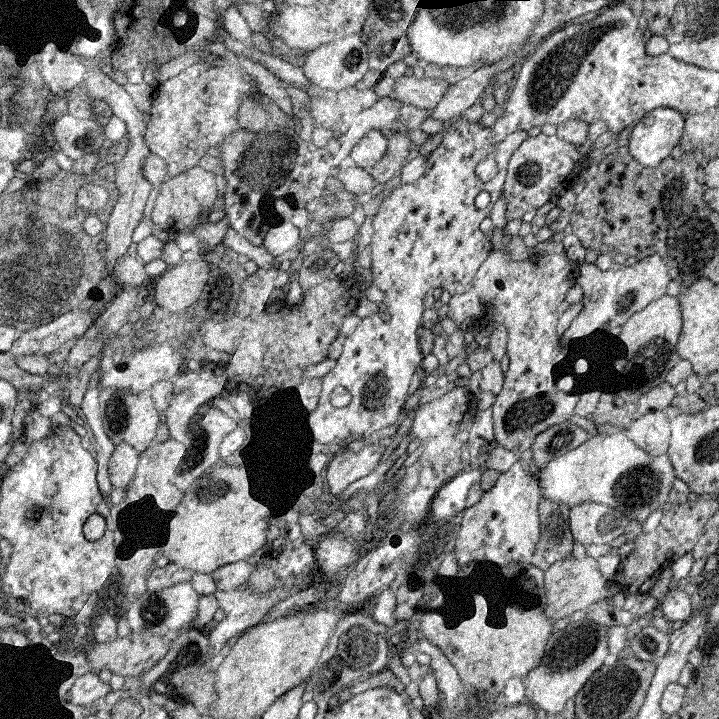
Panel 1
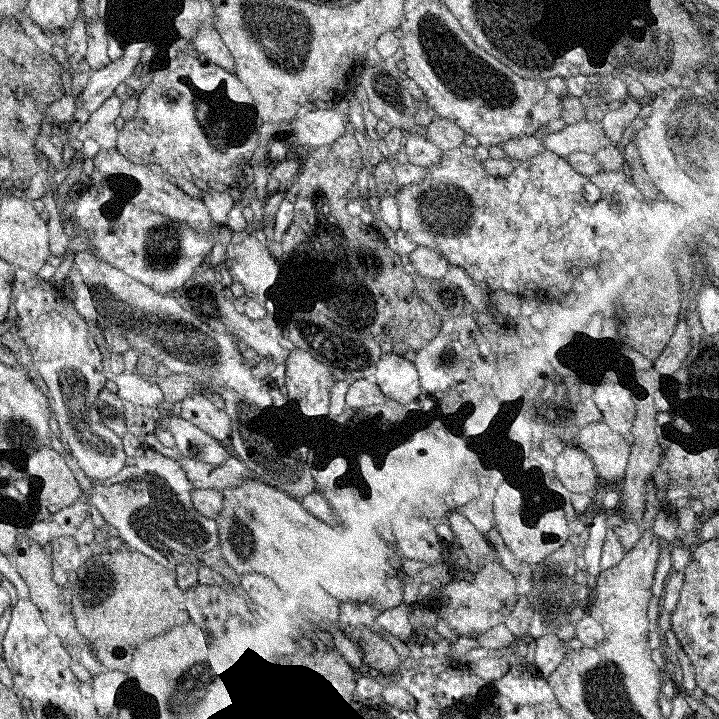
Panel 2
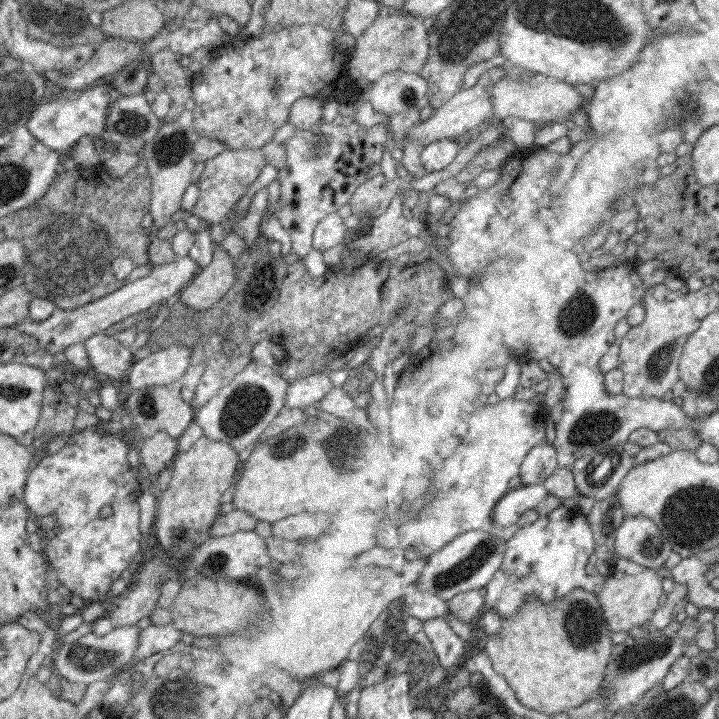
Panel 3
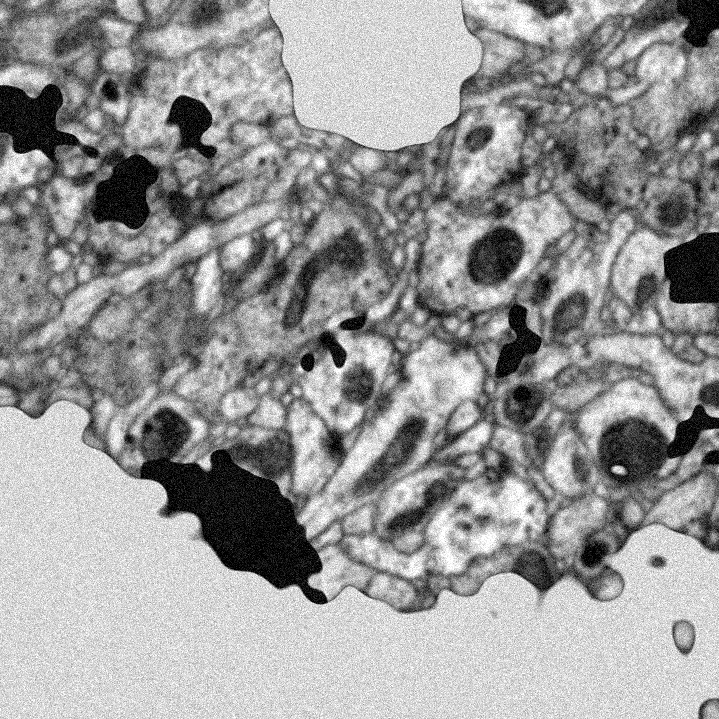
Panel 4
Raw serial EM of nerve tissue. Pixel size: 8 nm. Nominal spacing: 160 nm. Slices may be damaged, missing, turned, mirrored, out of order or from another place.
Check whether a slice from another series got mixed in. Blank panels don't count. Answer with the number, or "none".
none

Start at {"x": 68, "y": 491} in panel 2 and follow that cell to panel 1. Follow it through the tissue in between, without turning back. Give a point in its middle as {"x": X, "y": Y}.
{"x": 570, "y": 585}

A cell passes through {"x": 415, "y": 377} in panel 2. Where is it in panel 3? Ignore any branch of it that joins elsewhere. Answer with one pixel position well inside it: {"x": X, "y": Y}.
{"x": 305, "y": 393}

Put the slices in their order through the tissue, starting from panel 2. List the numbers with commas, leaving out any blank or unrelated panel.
2, 4, 3, 1

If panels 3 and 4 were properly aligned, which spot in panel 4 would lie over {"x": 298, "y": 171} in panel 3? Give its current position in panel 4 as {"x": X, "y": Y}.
{"x": 198, "y": 190}

